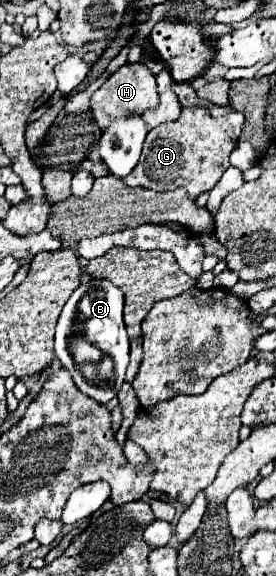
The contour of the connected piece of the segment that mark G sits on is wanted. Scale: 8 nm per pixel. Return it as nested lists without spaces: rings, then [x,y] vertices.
[[[184,107],[176,121],[162,123],[162,127],[154,127],[148,133],[138,165],[130,175],[126,175],[126,179],[122,179],[122,183],[154,191],[174,191],[178,187],[186,187],[190,199],[196,199],[200,193],[210,191],[230,167],[228,157],[238,143],[242,123],[244,115],[238,111],[230,111],[228,115],[216,119],[206,107]]]

